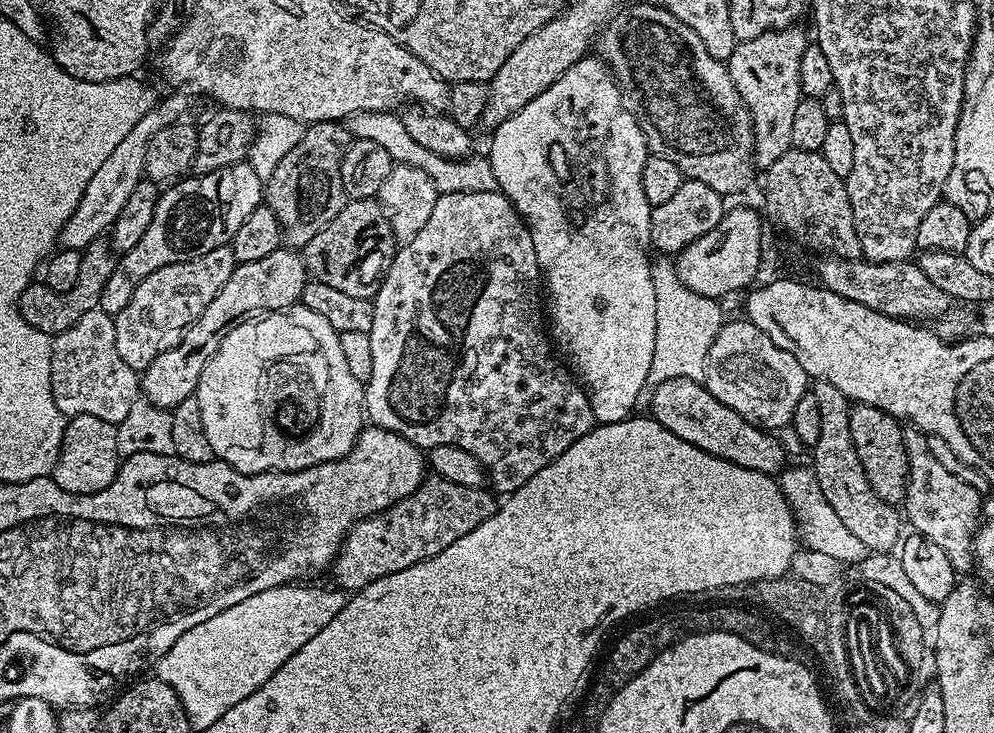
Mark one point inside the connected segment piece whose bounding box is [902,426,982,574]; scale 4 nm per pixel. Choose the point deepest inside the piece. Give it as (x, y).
(941, 507)

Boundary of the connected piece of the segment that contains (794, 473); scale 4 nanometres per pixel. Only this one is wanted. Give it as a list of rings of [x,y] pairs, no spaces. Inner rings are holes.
[[[787,465],[779,473],[778,483],[788,505],[792,508],[792,514],[797,522],[800,540],[804,548],[829,555],[830,558],[834,558],[835,561],[846,566],[848,564],[857,565],[868,556],[868,548],[850,533],[850,530],[843,525],[842,518],[831,509],[829,502],[826,501],[826,496],[822,494],[822,488],[818,485],[816,476],[807,465]]]

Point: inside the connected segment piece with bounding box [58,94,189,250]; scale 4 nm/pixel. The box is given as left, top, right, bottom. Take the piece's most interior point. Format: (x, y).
(106, 193)

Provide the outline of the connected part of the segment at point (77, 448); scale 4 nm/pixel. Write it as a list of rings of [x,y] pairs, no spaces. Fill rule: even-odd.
[[[94,414],[71,417],[64,425],[60,453],[50,479],[70,494],[85,496],[98,490],[106,490],[114,482],[122,457],[118,452],[117,425],[102,422]]]

